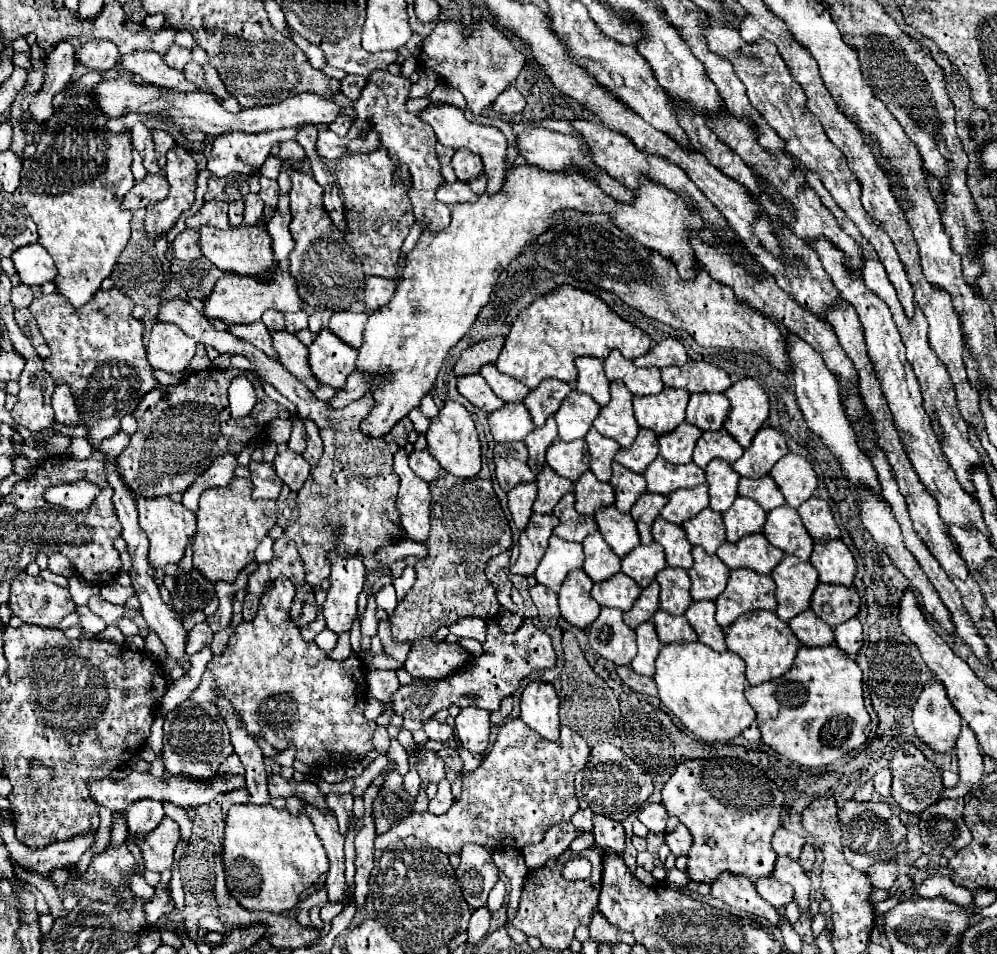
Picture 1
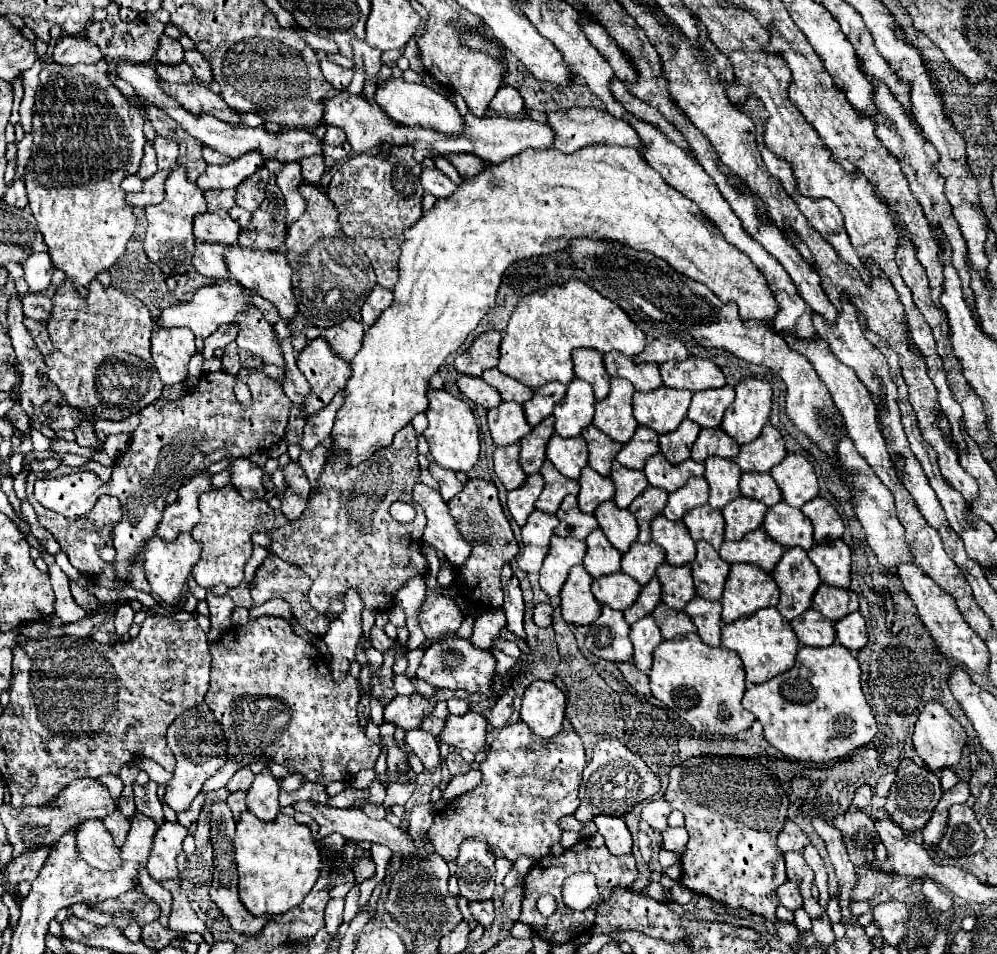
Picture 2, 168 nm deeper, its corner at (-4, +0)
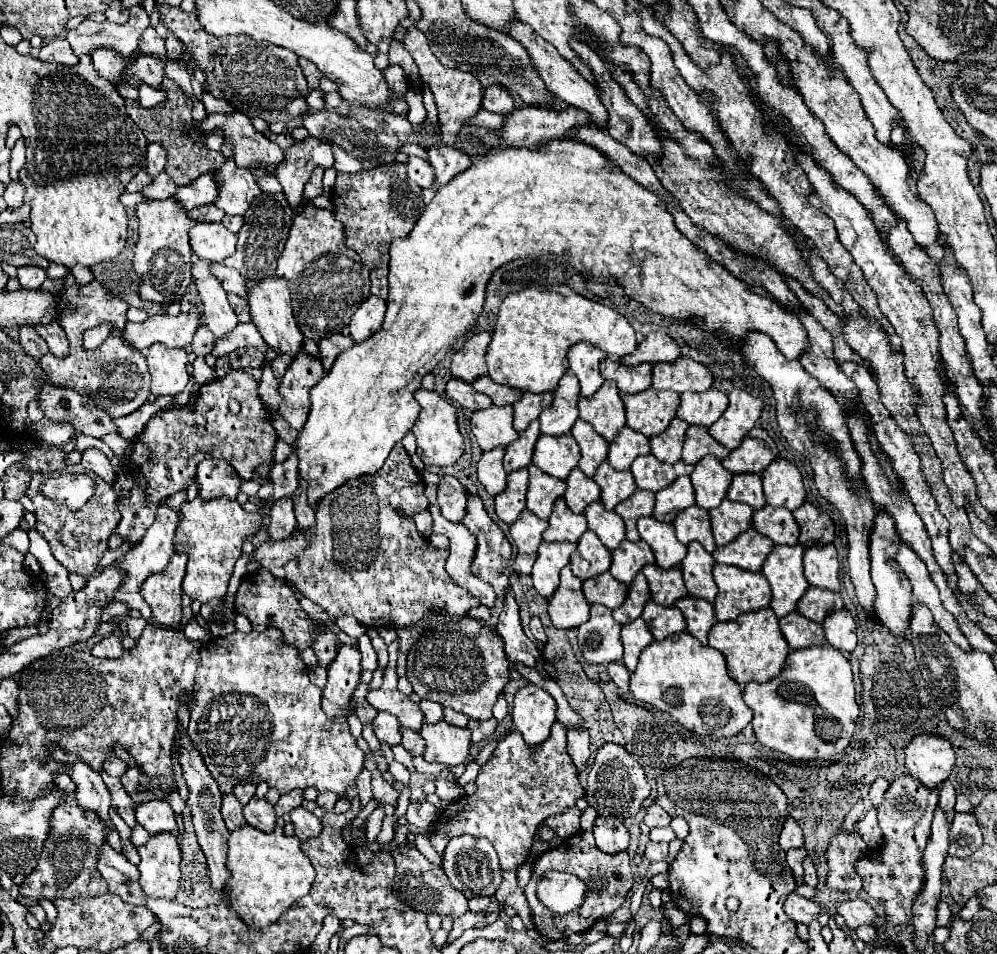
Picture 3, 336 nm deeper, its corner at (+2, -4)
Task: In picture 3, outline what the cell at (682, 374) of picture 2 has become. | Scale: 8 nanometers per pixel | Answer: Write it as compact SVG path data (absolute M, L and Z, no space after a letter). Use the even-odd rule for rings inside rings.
M680 356L674 362L656 362L652 368L652 386L674 392L706 392L712 388L710 370L690 358Z

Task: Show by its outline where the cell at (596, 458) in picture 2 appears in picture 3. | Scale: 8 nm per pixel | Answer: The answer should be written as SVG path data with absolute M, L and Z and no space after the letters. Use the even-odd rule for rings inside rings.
M576 420L576 424L572 426L572 436L576 438L576 442L580 446L580 452L582 452L578 468L588 478L592 478L594 472L596 472L596 468L608 456L608 442L602 436L598 436L594 432L594 428L590 424L586 424L584 420Z

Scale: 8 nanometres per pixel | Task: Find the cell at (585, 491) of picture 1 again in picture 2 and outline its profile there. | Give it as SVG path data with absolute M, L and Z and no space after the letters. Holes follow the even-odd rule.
M586 466L578 478L580 494L578 494L578 506L586 514L594 514L596 506L614 498L614 484L606 476L600 476L590 466Z

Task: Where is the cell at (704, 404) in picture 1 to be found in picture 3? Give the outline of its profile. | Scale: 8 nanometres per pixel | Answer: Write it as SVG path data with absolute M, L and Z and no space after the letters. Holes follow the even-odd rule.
M716 388L706 392L680 394L680 406L676 416L688 424L712 426L728 408L728 396Z

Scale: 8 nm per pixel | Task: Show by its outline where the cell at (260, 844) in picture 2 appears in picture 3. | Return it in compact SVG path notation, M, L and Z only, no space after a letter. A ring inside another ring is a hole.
M248 824L230 832L226 868L230 872L230 878L226 882L226 896L230 898L230 906L236 910L236 914L250 928L264 928L272 924L274 920L278 920L282 912L286 912L296 900L300 900L302 896L306 896L306 892L310 892L310 884L314 882L314 868L310 860L302 854L300 840L296 836L284 836L280 826L276 826L274 832L270 834L264 834Z

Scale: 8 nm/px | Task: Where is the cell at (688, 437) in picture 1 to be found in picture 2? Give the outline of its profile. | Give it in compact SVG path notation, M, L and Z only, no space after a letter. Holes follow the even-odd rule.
M684 418L678 430L660 436L660 450L672 464L680 464L690 458L690 450L698 434L700 434L700 426L690 418Z

